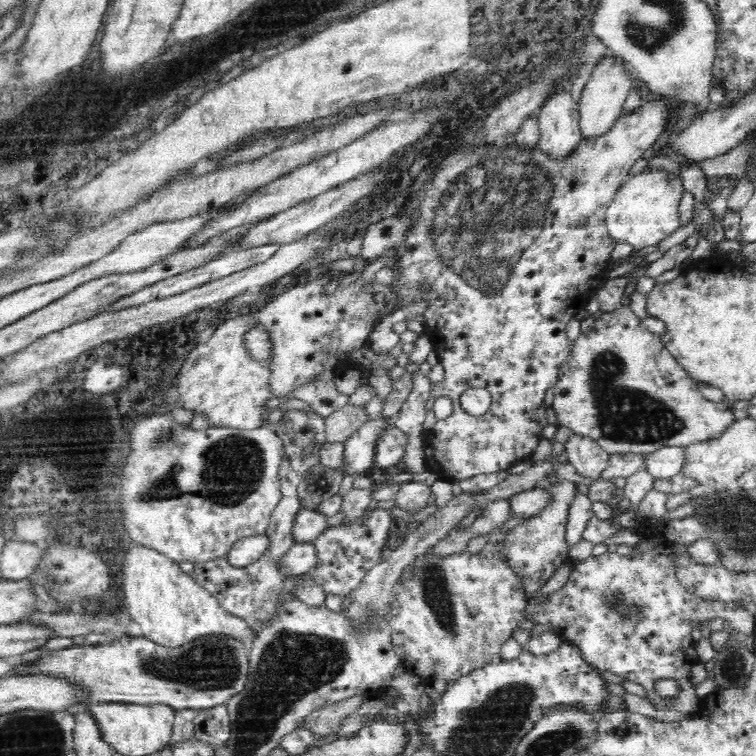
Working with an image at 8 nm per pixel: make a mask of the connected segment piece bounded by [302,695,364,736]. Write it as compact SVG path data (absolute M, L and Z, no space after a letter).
M356 695L341 702L326 704L312 712L312 714L308 714L304 718L304 722L302 722L302 727L316 731L322 736L331 732L336 733L342 726L342 720L346 716L356 713L363 704L363 700L363 696Z

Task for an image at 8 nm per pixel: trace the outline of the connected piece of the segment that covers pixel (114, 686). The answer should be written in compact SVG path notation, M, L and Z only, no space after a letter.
M221 634L198 637L179 647L164 646L142 635L137 638L128 635L107 640L101 645L86 642L82 646L75 645L50 651L33 664L23 663L12 675L46 673L68 677L70 681L76 681L90 689L91 703L164 704L178 711L182 708L201 709L227 704L232 696L244 690L249 667L248 661L245 646Z

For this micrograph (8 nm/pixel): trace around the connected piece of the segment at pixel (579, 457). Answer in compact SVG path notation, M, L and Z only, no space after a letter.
M574 434L565 445L565 461L572 464L579 476L599 480L608 468L610 454L595 441Z

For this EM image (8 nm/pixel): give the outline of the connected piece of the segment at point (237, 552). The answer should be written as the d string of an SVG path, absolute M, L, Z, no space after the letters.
M268 533L253 534L240 539L227 555L228 563L237 568L245 568L261 560L271 548L271 538Z

